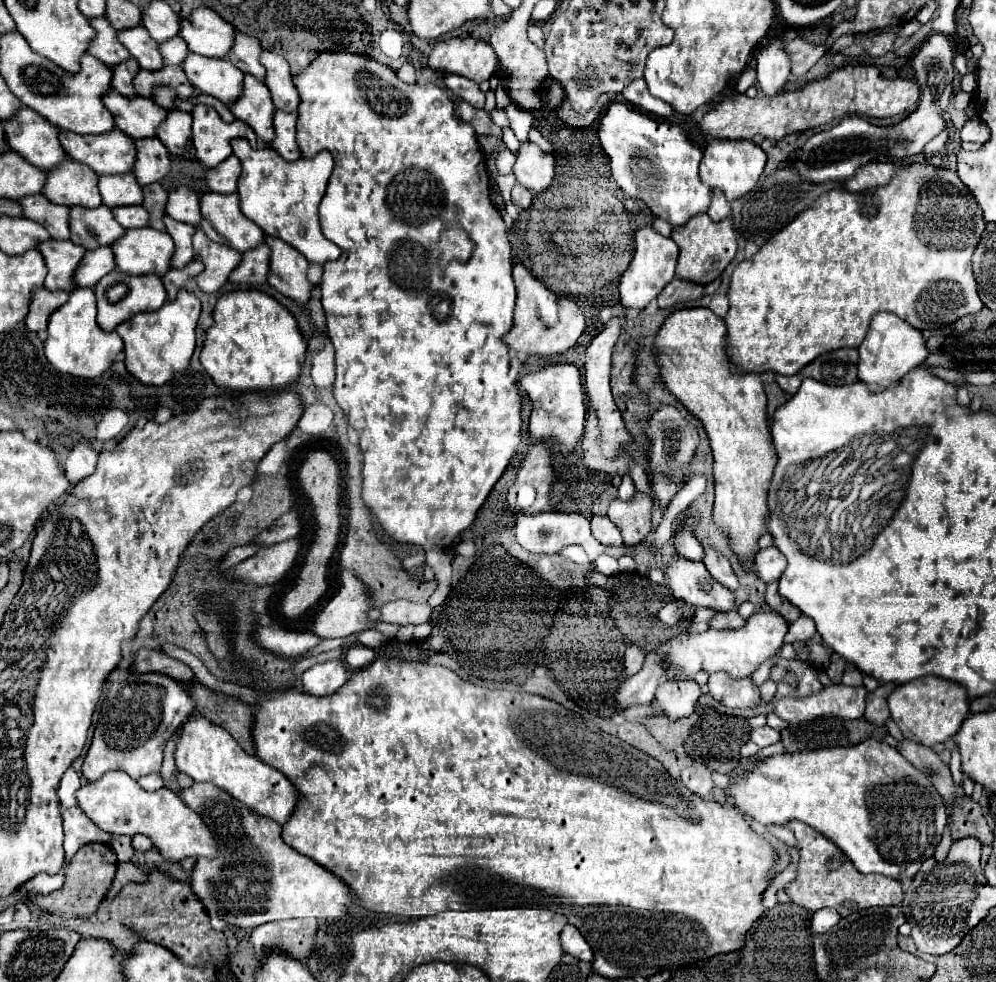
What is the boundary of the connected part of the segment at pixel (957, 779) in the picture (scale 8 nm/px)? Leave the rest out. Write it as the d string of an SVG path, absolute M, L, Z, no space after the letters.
M956 749L952 751L950 773L952 773L952 781L954 781L954 785L960 785L960 783L962 783L962 771L960 771L960 753L958 753Z

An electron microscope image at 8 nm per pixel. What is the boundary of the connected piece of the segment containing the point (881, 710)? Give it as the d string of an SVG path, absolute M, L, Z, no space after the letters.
M886 683L886 685L880 685L876 691L868 693L868 699L866 699L866 713L864 713L864 719L868 719L870 723L876 723L876 725L882 725L886 723L886 719L890 717L890 711L888 711L888 695L894 691L894 683Z

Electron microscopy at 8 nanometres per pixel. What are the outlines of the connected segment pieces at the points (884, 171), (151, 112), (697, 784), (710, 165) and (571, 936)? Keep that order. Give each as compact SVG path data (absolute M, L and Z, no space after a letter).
M872 161L864 167L858 169L858 173L844 181L844 187L852 193L856 191L866 191L866 189L874 189L874 187L882 187L886 185L896 173L896 165L894 163L882 163L882 161Z
M108 89L102 99L104 107L110 109L114 117L116 129L132 139L154 137L156 127L166 119L166 109L156 105L152 99L142 99L142 95L126 99L126 95L118 95L114 89Z
M690 765L682 771L682 783L696 795L700 797L708 797L708 793L712 791L714 783L712 783L712 769L706 765Z
M708 139L704 157L700 161L700 179L712 189L722 189L728 201L734 201L754 189L758 177L766 165L766 153L752 141L732 141L732 139Z
M566 925L560 933L560 941L562 941L562 949L582 961L592 961L592 951L590 945L586 943L586 939L580 935L580 931L574 925Z

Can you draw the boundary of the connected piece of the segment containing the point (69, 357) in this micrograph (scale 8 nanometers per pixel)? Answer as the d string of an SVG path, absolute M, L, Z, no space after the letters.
M88 287L70 291L70 299L58 307L48 319L48 337L44 341L46 359L60 371L74 377L94 379L102 375L122 351L124 343L116 331L102 331L96 323L96 295Z

